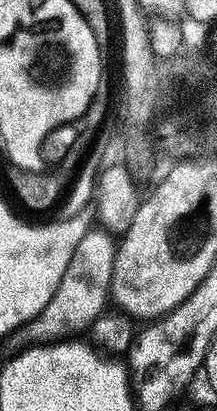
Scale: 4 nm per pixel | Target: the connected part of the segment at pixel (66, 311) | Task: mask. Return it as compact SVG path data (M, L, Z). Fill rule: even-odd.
M89 228L86 236L78 240L78 248L74 248L74 256L70 256L66 276L62 276L62 284L58 284L58 292L50 296L50 304L46 304L40 315L23 327L22 335L24 334L25 343L51 344L83 335L101 314L105 313L107 306L104 305L109 305L112 292L116 247L117 243L113 235L107 230Z

